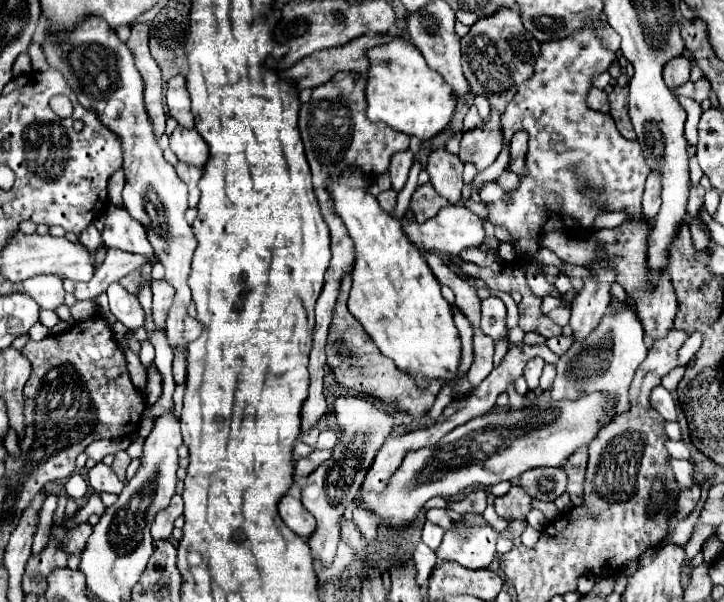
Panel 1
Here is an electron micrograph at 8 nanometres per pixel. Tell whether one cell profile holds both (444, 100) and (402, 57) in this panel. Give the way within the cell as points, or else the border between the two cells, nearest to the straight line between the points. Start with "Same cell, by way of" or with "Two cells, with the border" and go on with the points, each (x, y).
Same cell, by way of (422, 72)

